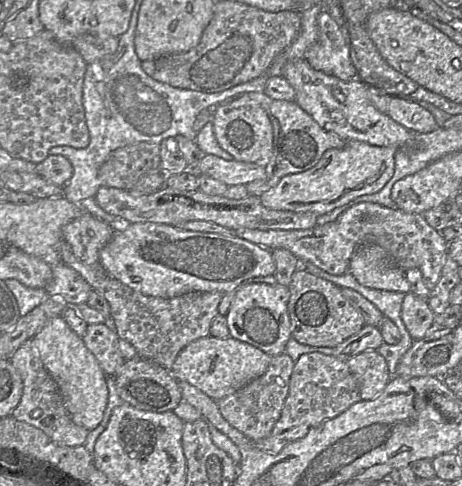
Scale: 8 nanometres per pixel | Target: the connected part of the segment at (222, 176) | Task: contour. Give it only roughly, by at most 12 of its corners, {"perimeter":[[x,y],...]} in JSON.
{"perimeter":[[203,155],[186,171],[208,175],[227,186],[266,177],[263,166]]}

